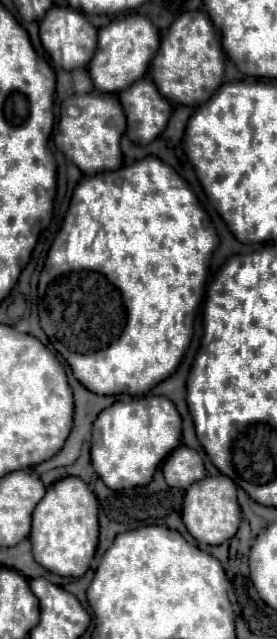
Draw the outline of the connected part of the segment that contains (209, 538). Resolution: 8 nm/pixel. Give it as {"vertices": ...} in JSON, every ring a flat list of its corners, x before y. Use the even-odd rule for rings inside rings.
{"vertices":[[221,474,221,476,207,476,201,482,195,482,193,486,189,486,189,490,185,492,185,502,183,502,183,522,189,534,199,544,217,546,233,538,241,522,241,508,237,502,237,488,233,480]]}

